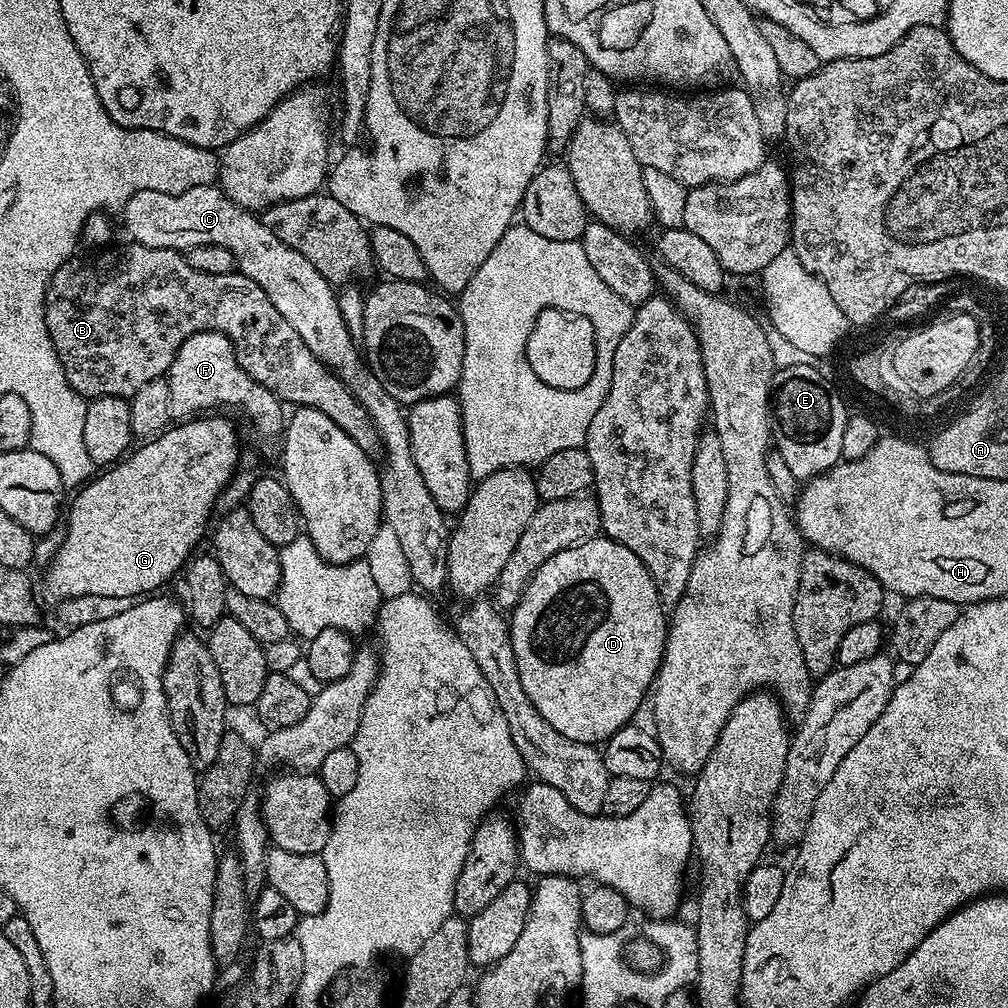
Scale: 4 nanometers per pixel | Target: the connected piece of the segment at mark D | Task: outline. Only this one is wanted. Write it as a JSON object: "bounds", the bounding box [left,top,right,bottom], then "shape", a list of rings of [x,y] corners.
{"bounds":[510,534,668,745],"shape":[[[603,534],[596,536],[593,540],[570,546],[566,550],[554,554],[554,558],[542,562],[542,566],[538,566],[538,570],[530,578],[522,598],[516,603],[516,607],[511,609],[510,631],[514,658],[518,666],[518,678],[522,678],[522,690],[526,690],[530,702],[534,702],[534,706],[538,706],[538,714],[542,714],[542,718],[546,718],[546,722],[550,722],[550,726],[554,726],[554,730],[558,730],[558,734],[566,734],[566,738],[570,738],[574,742],[603,745],[619,728],[625,727],[631,721],[628,719],[639,710],[643,700],[645,703],[646,697],[653,687],[656,672],[660,668],[660,660],[664,656],[664,643],[668,640],[668,621],[666,609],[661,604],[658,590],[654,586],[654,578],[650,578],[646,566],[642,566],[638,554],[634,554],[634,550],[626,550],[626,546],[608,539]]]}

